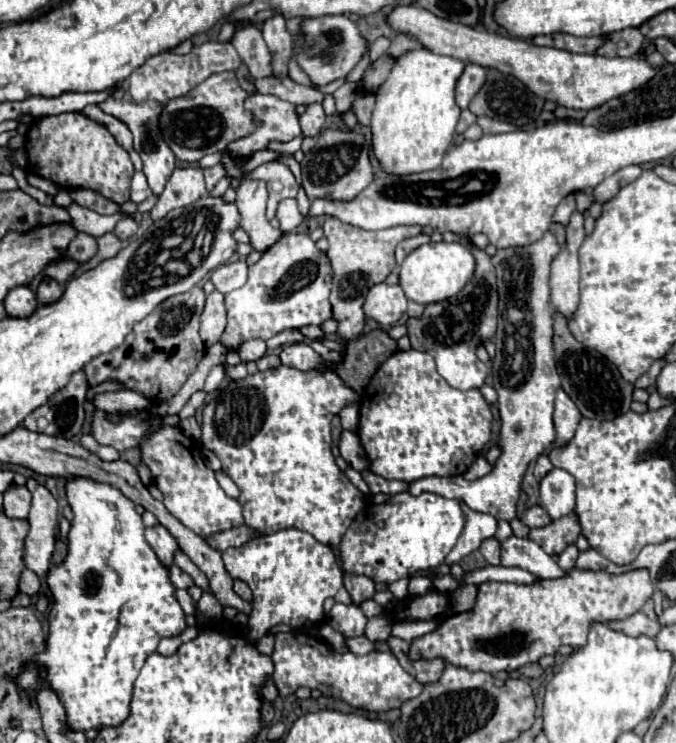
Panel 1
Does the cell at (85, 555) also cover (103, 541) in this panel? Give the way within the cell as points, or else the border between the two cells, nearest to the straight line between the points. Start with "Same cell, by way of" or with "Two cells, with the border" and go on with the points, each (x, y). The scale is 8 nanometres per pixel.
Same cell, by way of (86, 556)

